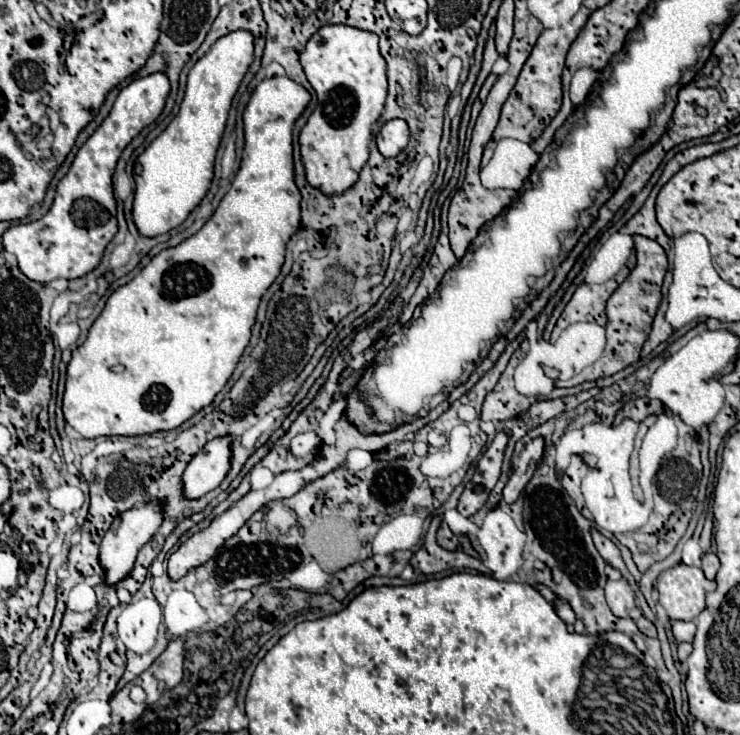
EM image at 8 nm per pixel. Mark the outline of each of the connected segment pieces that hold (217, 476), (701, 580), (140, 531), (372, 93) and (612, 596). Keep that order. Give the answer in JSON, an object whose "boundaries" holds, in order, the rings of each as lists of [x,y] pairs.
{"boundaries":[[[[230,438],[208,442],[186,466],[182,474],[182,492],[186,500],[198,500],[220,486],[230,468]]],[[[678,564],[658,576],[656,590],[670,620],[694,620],[706,608],[704,598],[716,590],[716,582],[708,580],[700,568]]],[[[158,502],[142,504],[138,508],[126,510],[126,512],[118,514],[118,518],[114,518],[110,530],[106,532],[106,536],[100,544],[100,566],[104,570],[104,580],[108,586],[114,586],[130,576],[130,572],[134,570],[134,560],[136,560],[138,550],[156,534],[160,524],[162,524],[162,508],[158,506]]],[[[342,24],[324,26],[308,40],[300,64],[318,94],[318,106],[300,132],[306,180],[326,196],[344,194],[368,162],[372,124],[380,118],[388,94],[386,60],[378,50],[378,36]]],[[[620,578],[616,582],[608,580],[606,602],[618,618],[628,618],[628,612],[636,606],[634,604],[634,590],[628,586],[628,582],[624,578]]]]}

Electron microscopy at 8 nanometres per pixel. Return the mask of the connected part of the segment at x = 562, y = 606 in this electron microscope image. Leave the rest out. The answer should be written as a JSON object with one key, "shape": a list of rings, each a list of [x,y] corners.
{"shape":[[[554,598],[554,600],[552,600],[552,604],[554,604],[554,608],[556,608],[556,614],[558,614],[564,622],[574,624],[574,620],[576,620],[574,610],[570,608],[570,604],[568,604],[564,598]]]}

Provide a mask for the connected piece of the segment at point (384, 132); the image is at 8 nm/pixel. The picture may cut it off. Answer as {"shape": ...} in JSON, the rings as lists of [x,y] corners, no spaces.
{"shape":[[[390,120],[382,126],[380,134],[376,136],[376,142],[378,142],[378,150],[382,156],[386,158],[392,158],[392,156],[398,156],[406,144],[408,144],[408,138],[410,138],[410,132],[408,132],[408,126],[404,120]]]}

